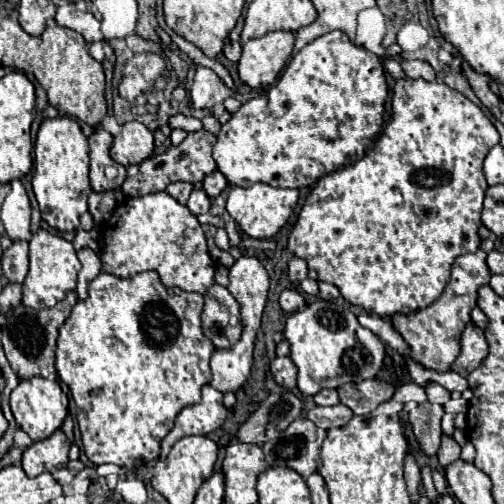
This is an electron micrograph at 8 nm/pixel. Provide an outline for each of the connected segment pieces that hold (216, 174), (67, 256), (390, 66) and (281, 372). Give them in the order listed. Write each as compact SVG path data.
M214 170L212 174L208 174L208 176L204 178L202 184L204 184L204 190L206 190L208 198L214 200L214 198L228 186L228 180L224 178L224 174L220 174L220 170Z
M40 228L30 240L30 272L22 284L22 304L36 312L56 306L60 300L66 298L68 292L76 288L76 274L80 268L82 264L72 242Z
M386 58L386 60L384 60L384 68L386 68L386 72L388 72L392 78L396 78L396 80L404 80L404 78L406 78L404 70L400 68L400 64L398 64L396 60L392 60L392 58Z
M288 356L276 358L270 364L270 372L272 372L278 386L284 386L288 390L292 390L296 386L296 366L292 364L292 360Z

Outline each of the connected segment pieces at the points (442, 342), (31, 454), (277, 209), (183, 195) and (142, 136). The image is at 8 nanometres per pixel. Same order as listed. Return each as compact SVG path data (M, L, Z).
M476 250L472 254L464 254L456 258L452 264L452 278L446 284L442 296L434 300L430 306L424 306L410 314L392 314L394 330L408 342L410 358L420 362L424 368L436 372L450 372L454 360L460 354L460 334L470 320L472 308L478 306L478 290L480 286L490 282L490 270L486 266L486 252Z
M56 430L50 438L34 442L30 448L24 450L22 468L28 478L36 478L42 472L54 474L56 470L68 464L68 450L70 442L62 430Z
M258 182L248 188L232 186L226 202L228 214L238 222L238 226L252 238L272 238L278 234L278 230L286 224L288 216L298 204L298 190L282 190L268 186L264 182Z
M174 182L174 184L170 184L170 186L166 188L166 192L168 192L172 198L176 198L180 204L186 204L192 188L194 188L194 186L192 186L190 182Z
M128 122L122 126L122 132L114 136L112 144L112 160L130 166L140 164L150 158L154 152L154 136L142 122Z

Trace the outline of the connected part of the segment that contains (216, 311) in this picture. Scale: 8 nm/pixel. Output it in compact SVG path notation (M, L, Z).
M214 284L204 294L204 312L202 312L202 332L214 348L230 348L240 340L242 322L240 306L230 296L224 286Z

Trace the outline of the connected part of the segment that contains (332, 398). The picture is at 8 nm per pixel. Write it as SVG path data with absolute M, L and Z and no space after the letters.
M324 388L324 390L320 390L320 392L314 396L314 402L316 402L318 406L334 406L334 404L338 404L340 400L338 400L338 392L336 392L336 390Z

